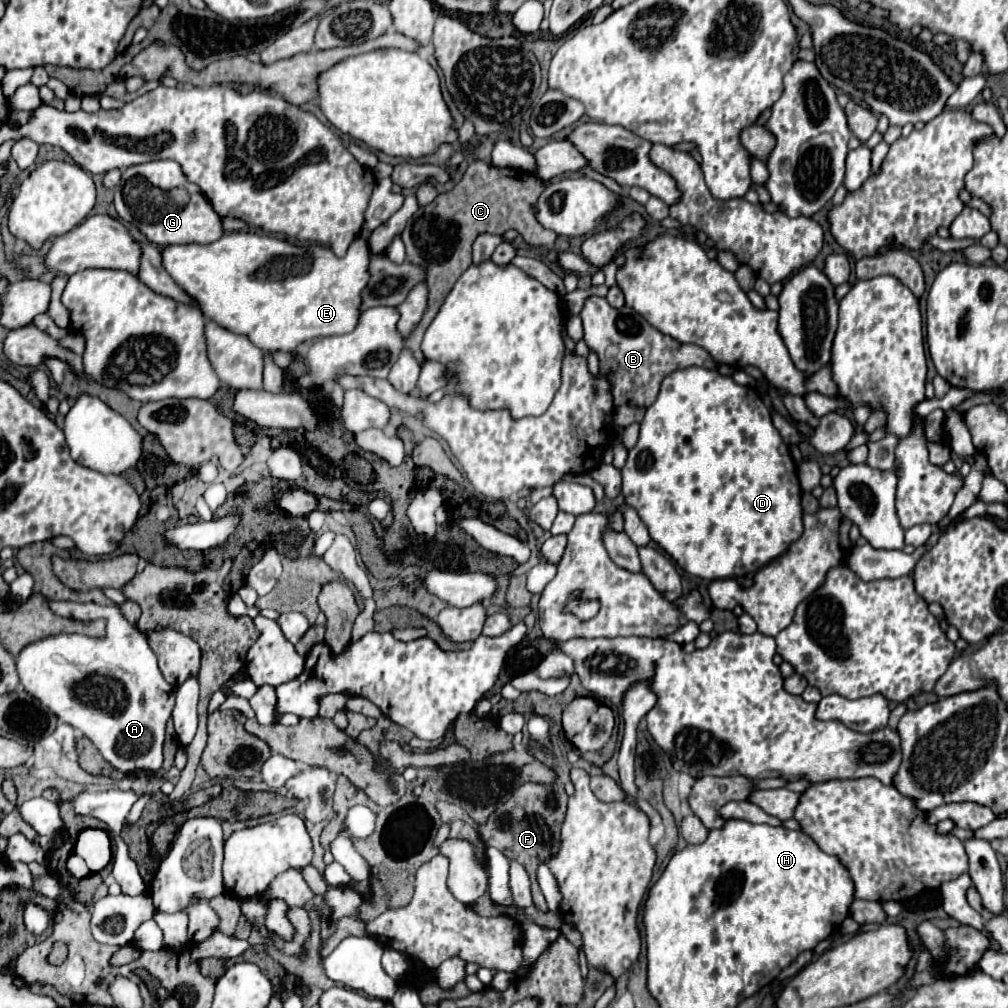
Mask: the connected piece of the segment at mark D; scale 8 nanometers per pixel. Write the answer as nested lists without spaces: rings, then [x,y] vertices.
[[[691,366],[685,370],[671,372],[661,382],[657,400],[647,408],[641,420],[641,432],[639,432],[637,444],[629,450],[629,458],[627,458],[625,468],[621,470],[621,476],[623,476],[621,494],[625,498],[625,504],[637,510],[639,518],[647,524],[651,540],[655,540],[687,574],[697,576],[697,578],[723,580],[723,578],[741,578],[751,572],[757,572],[767,562],[781,556],[789,548],[789,544],[793,544],[803,534],[803,508],[799,500],[799,478],[797,478],[797,466],[791,458],[789,446],[781,440],[779,430],[773,426],[771,412],[763,404],[757,388],[739,386],[733,382],[731,376],[719,374],[719,370]]]

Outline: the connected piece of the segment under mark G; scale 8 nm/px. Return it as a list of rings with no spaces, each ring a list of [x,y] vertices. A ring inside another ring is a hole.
[[[173,160],[129,166],[115,186],[115,210],[121,220],[135,226],[149,242],[159,246],[189,242],[209,244],[223,234],[221,218],[213,206],[209,206],[209,200],[185,178],[185,174],[181,174],[181,166]],[[153,186],[159,190],[153,190]]]

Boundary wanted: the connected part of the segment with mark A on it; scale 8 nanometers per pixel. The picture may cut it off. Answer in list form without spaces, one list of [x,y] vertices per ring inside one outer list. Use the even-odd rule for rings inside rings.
[[[49,600],[49,608],[59,616],[105,618],[105,636],[55,634],[27,644],[15,656],[23,688],[61,722],[83,732],[117,770],[125,774],[137,770],[157,772],[163,764],[165,724],[173,712],[175,688],[161,676],[157,658],[147,644],[147,634],[129,624],[117,606]]]

